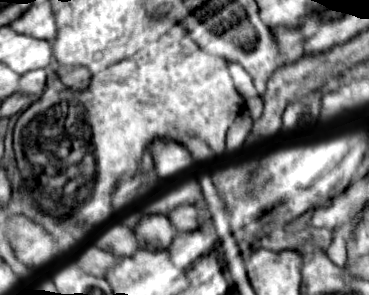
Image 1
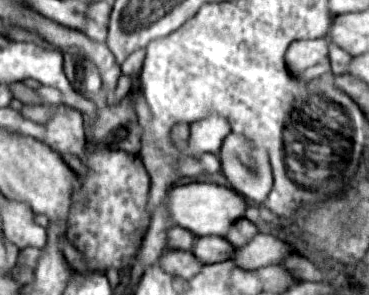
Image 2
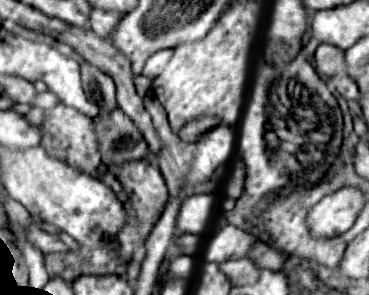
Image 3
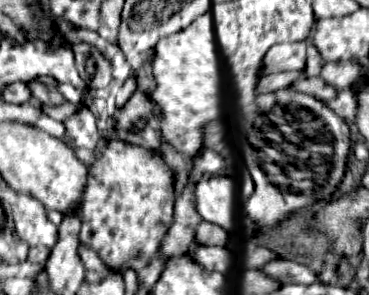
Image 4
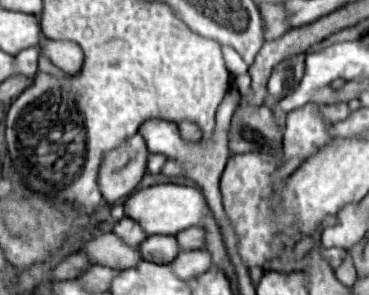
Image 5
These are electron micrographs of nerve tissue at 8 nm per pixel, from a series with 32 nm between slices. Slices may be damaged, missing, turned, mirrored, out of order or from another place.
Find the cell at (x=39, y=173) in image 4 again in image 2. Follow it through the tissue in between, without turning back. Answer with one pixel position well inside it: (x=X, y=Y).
(x=23, y=169)

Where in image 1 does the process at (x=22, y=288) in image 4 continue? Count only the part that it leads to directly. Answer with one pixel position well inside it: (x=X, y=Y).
(x=368, y=267)

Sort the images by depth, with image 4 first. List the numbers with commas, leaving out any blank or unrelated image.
4, 2, 5, 1, 3

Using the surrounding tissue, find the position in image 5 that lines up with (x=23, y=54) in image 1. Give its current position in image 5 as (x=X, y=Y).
(x=12, y=31)

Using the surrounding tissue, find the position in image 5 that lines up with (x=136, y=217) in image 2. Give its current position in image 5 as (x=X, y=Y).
(x=232, y=217)

